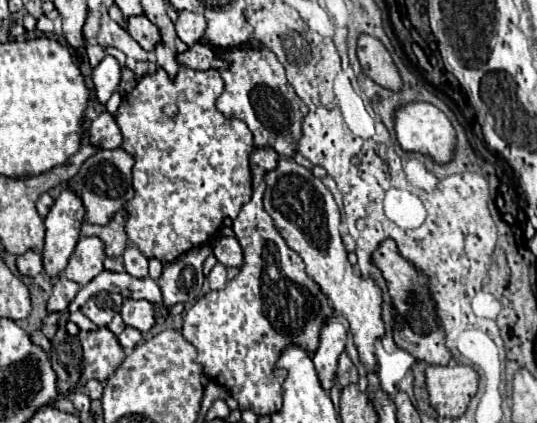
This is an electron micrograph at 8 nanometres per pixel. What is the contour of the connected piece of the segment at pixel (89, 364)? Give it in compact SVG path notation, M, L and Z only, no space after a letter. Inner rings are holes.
M98 328L94 332L80 332L80 346L84 348L84 370L80 376L80 384L76 388L82 388L86 380L94 378L98 382L104 382L124 360L124 350L118 342L118 338L108 328Z

